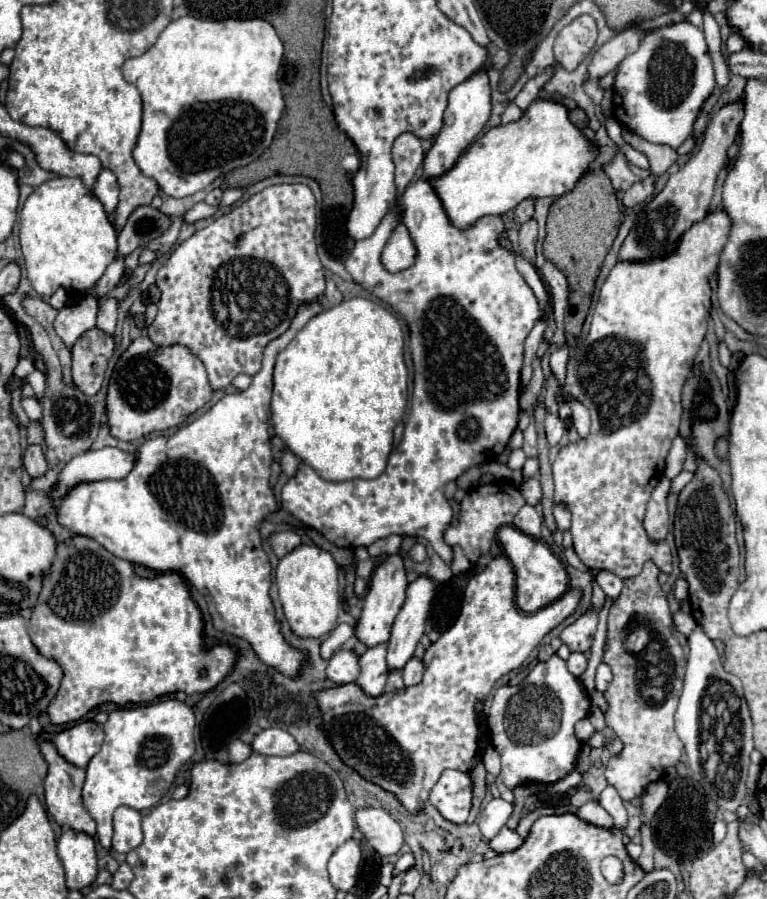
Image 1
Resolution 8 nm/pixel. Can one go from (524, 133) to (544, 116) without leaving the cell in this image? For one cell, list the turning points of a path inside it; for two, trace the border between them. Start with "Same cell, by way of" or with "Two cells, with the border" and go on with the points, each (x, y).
Same cell, by way of (539, 126)

